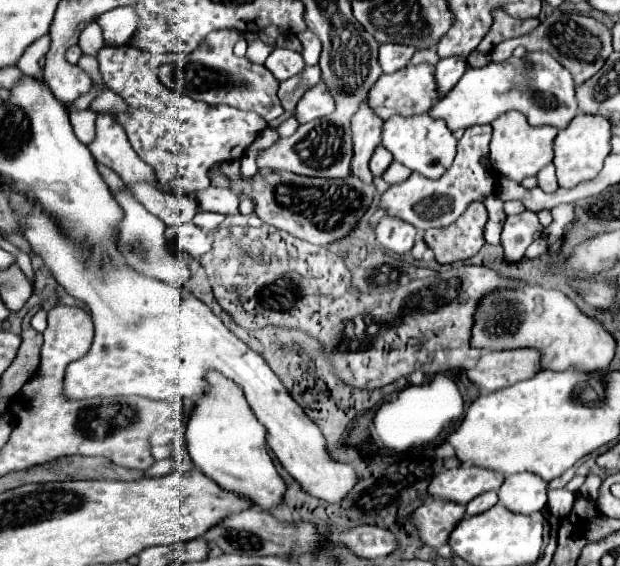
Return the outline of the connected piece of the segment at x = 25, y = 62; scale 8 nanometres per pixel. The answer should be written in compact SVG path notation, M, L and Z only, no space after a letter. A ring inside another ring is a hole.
M47 35L37 39L35 43L31 43L25 49L25 53L21 55L21 59L17 61L17 69L21 69L23 75L35 77L35 79L43 79L43 71L39 67L39 59L49 51L49 43L51 43L51 39Z

